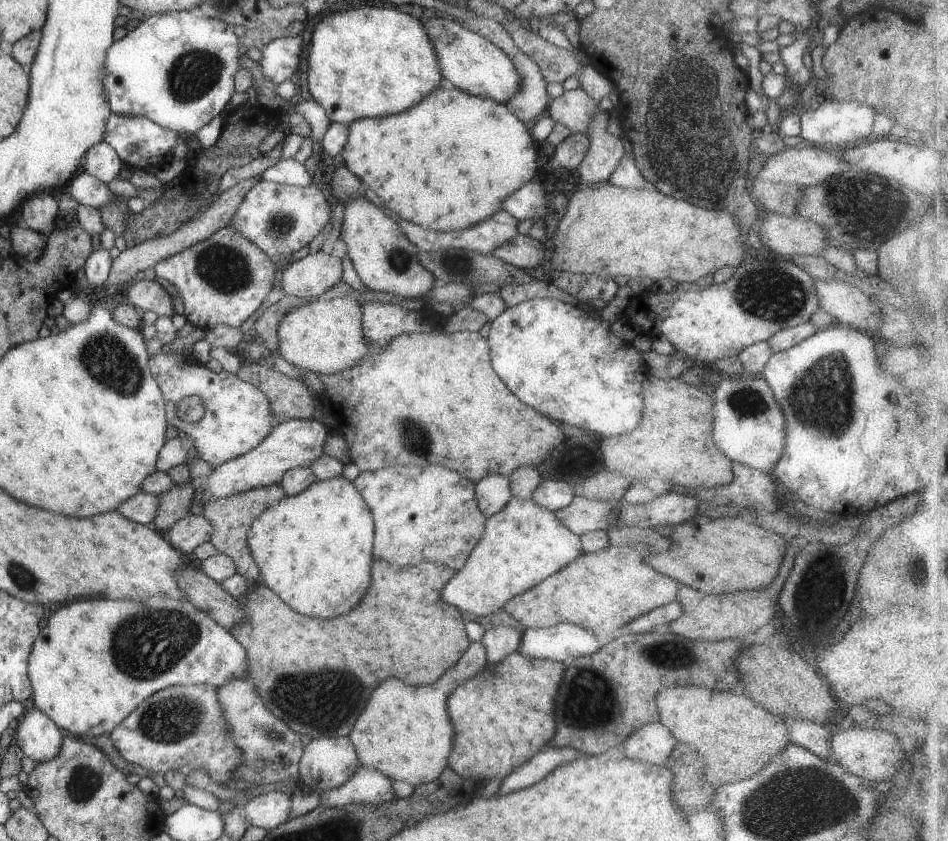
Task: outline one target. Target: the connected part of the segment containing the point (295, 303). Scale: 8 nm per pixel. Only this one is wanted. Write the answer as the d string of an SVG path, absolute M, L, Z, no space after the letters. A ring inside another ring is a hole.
M284 295L276 303L266 308L254 322L252 333L257 333L263 340L263 345L271 352L278 350L277 327L280 320L295 308L304 305L306 299Z

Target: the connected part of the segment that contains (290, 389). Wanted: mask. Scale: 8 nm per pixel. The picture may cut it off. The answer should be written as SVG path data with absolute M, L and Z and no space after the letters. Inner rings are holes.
M268 362L241 364L235 376L255 385L269 401L273 425L287 419L311 419L317 404L299 381L275 371Z

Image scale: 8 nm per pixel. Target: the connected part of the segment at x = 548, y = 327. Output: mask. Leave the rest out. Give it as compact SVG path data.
M557 299L525 300L501 311L489 327L488 337L491 368L501 382L523 404L549 420L565 422L601 436L619 436L631 432L641 418L642 382L647 379L646 366L633 345L615 336L605 322Z

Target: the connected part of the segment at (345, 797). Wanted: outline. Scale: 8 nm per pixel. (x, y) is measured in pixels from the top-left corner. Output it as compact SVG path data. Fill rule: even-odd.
M360 766L354 775L341 786L318 795L320 804L326 807L345 807L346 804L362 804L378 807L396 798L391 779L372 768Z

